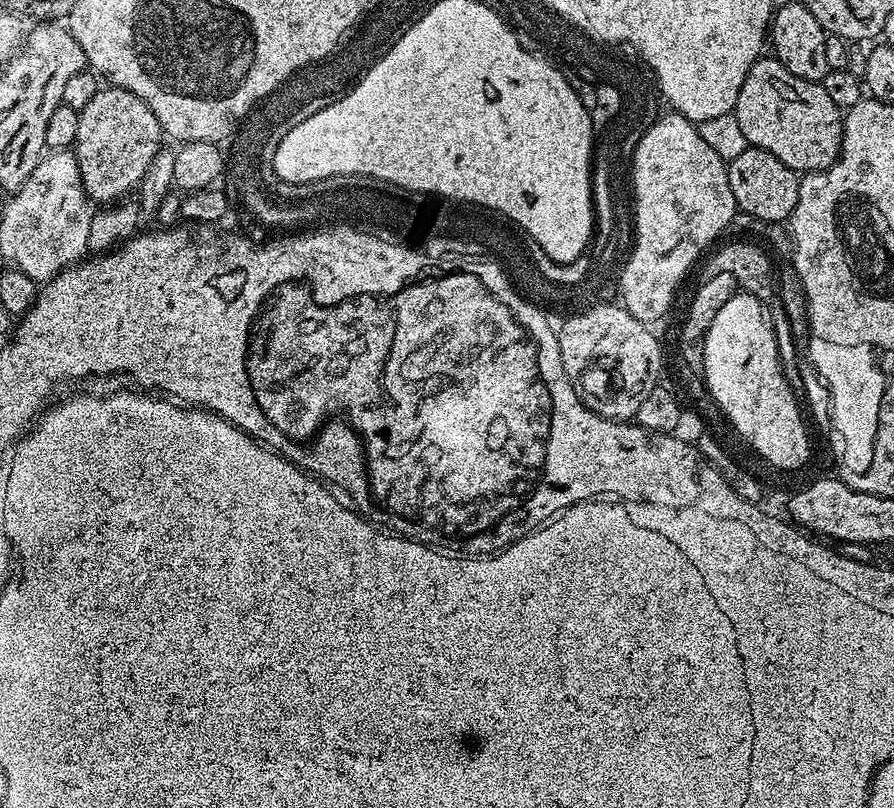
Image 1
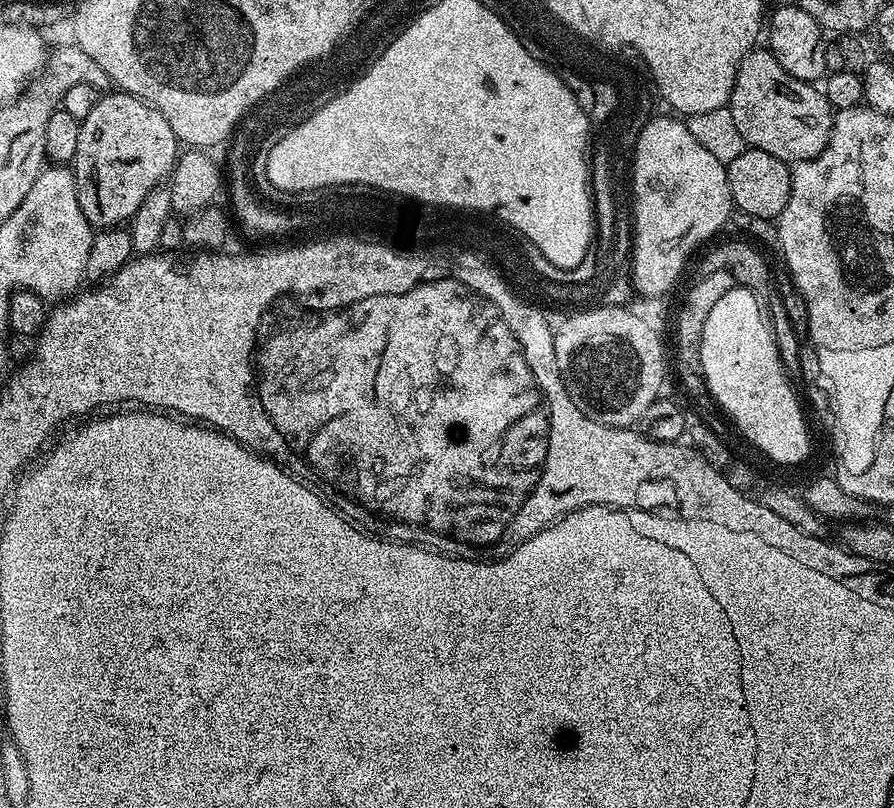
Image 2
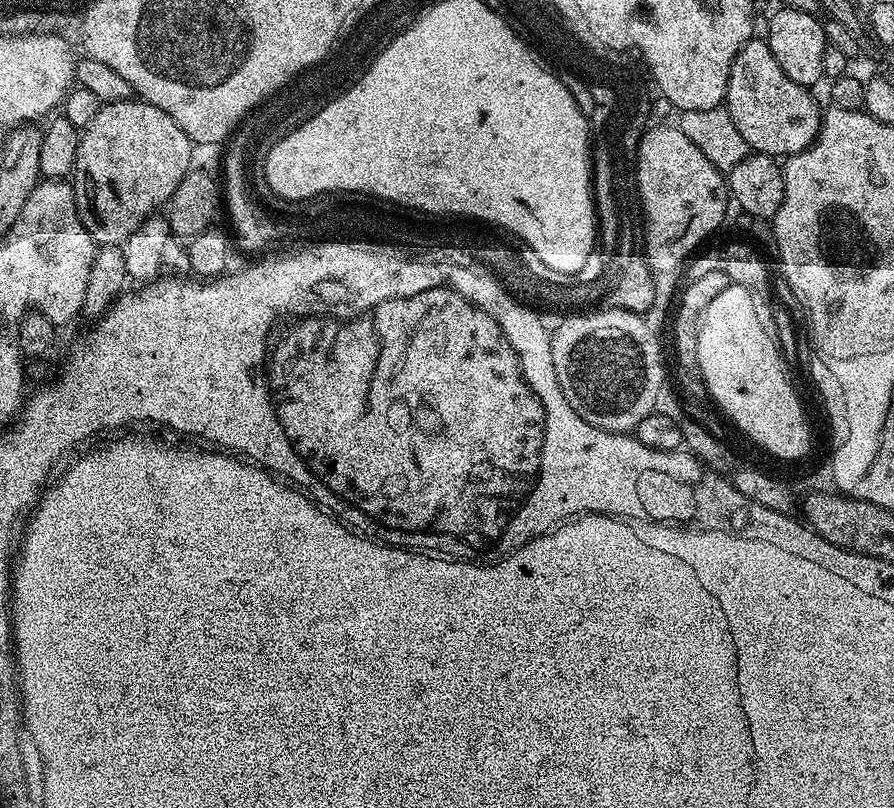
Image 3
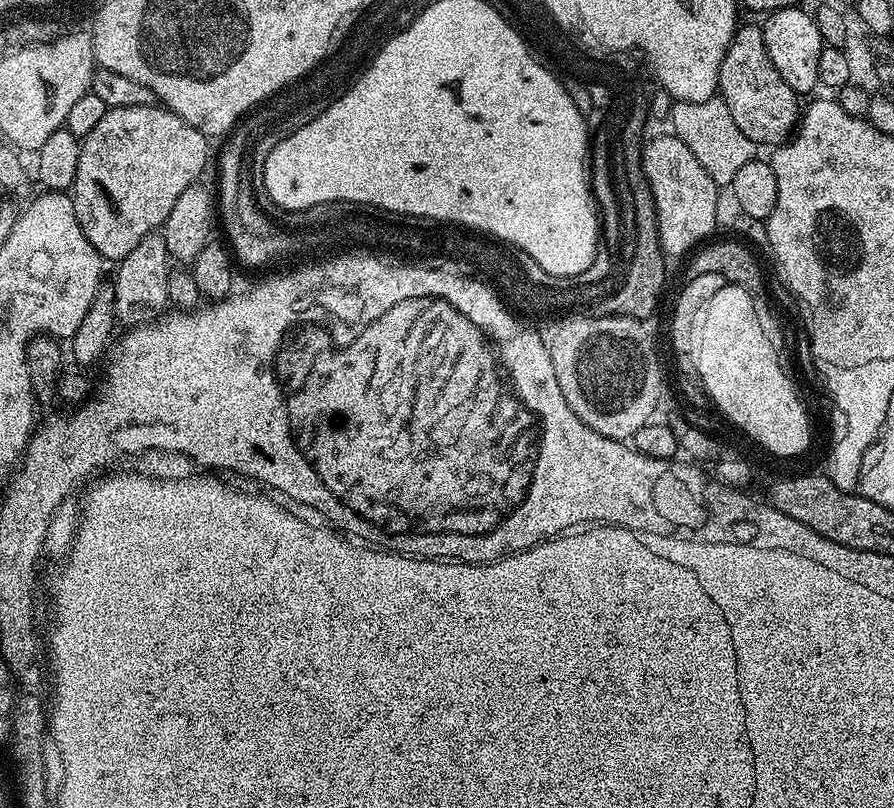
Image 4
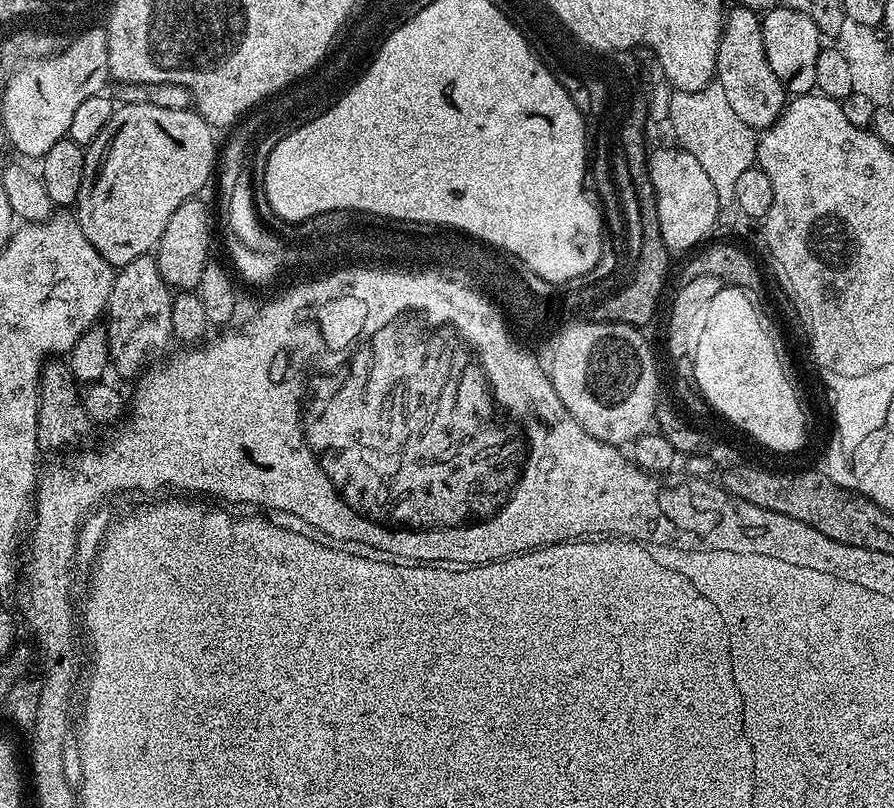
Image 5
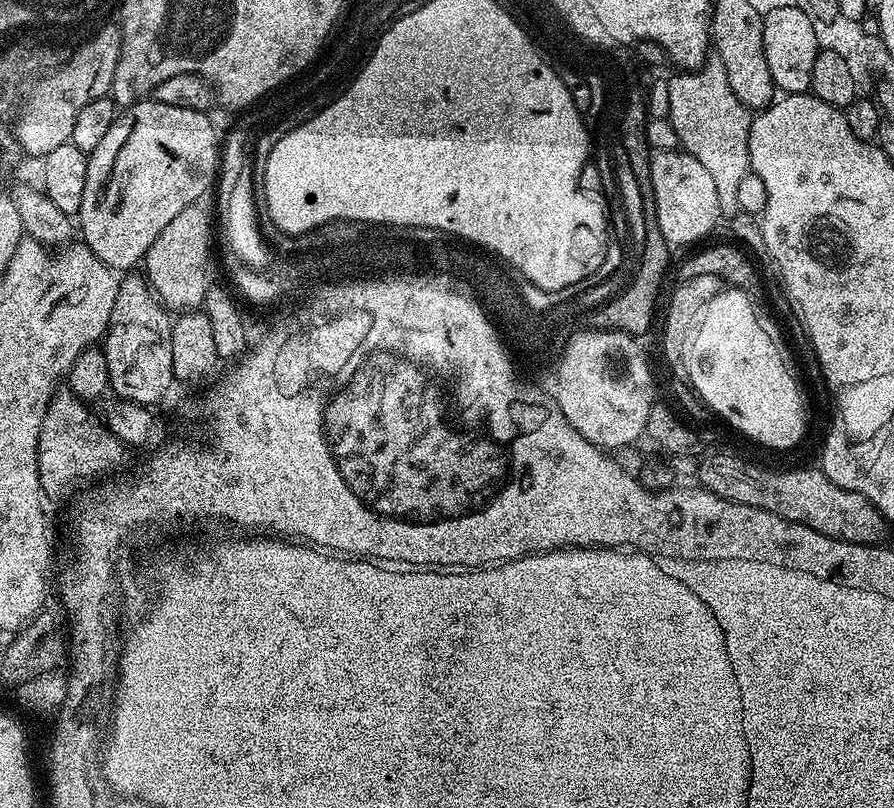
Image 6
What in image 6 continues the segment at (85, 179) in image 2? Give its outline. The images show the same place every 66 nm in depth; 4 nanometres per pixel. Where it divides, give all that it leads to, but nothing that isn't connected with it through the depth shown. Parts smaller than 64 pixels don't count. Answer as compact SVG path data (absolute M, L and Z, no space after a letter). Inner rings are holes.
M151 98L141 99L139 102L125 107L123 111L117 115L114 126L110 126L110 131L102 137L102 142L98 142L98 146L94 146L94 150L88 153L88 165L86 166L86 191L82 194L82 206L78 213L78 232L82 235L83 243L88 245L88 249L92 251L96 257L102 262L106 262L106 266L113 270L121 270L120 268L128 268L124 270L132 270L132 268L143 261L144 255L150 250L150 246L154 246L154 238L158 238L162 234L162 230L166 230L166 225L178 214L182 214L182 210L193 207L197 203L199 196L204 196L217 183L218 165L221 162L222 144L218 139L216 141L216 128L212 125L211 115L208 112L199 112L198 110L182 110L182 106L166 106L162 102Z

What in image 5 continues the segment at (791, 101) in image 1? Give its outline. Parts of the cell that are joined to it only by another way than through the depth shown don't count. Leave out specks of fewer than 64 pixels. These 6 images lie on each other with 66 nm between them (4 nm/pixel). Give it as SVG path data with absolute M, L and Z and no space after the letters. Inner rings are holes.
M739 6L729 7L724 17L724 33L718 42L715 83L720 84L727 101L746 126L763 130L784 112L786 89L784 83L770 70L766 46L762 42L762 20L754 10Z

